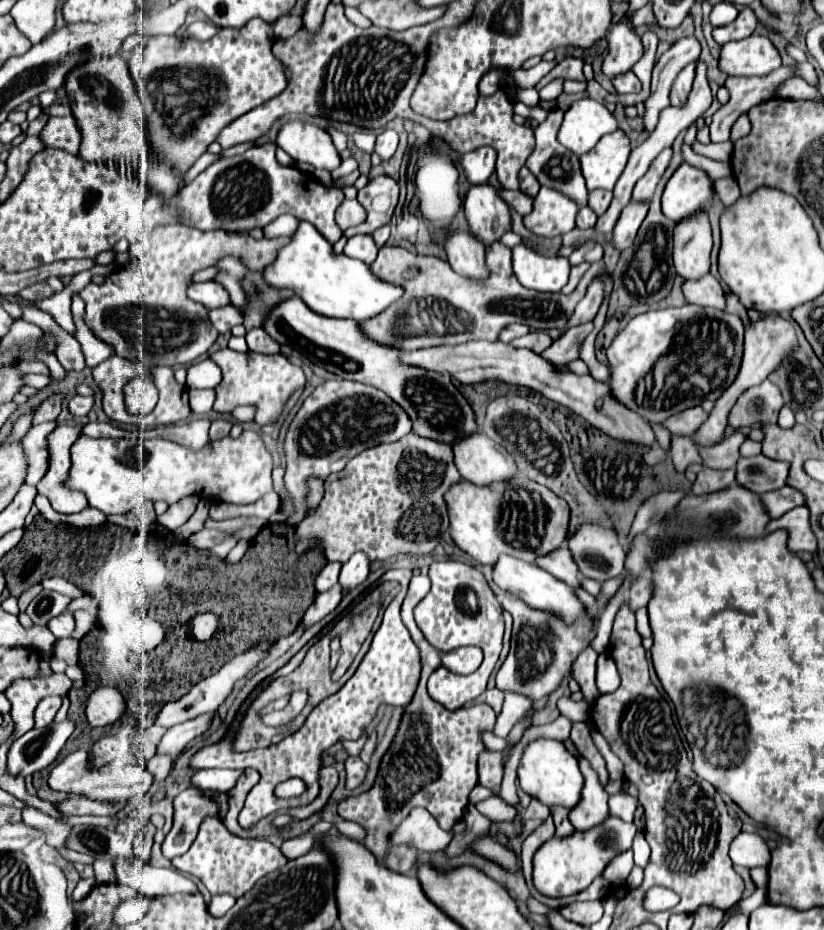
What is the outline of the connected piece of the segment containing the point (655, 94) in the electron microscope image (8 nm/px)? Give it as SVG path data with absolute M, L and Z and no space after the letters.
M681 38L677 44L673 44L667 52L663 52L653 68L653 80L651 80L651 96L645 102L645 130L653 132L657 126L659 114L663 108L669 106L669 90L673 84L673 78L679 74L683 66L689 62L697 62L701 54L701 46L695 38Z

